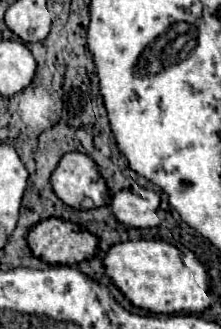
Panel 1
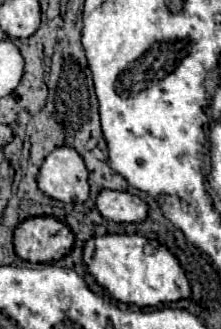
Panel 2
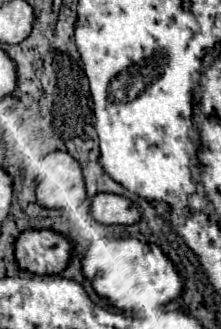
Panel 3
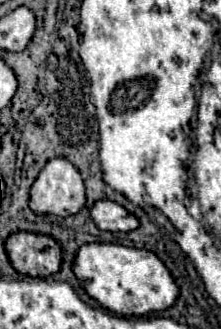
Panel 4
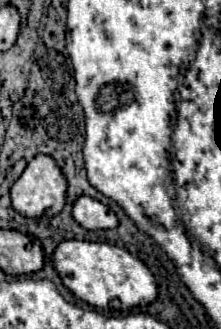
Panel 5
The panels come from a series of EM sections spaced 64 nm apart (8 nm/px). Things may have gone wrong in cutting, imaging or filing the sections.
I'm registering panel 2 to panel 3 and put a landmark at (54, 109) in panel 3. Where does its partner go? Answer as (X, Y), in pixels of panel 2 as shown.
(55, 106)

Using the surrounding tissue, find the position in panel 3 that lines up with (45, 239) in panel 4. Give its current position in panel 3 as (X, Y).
(46, 239)

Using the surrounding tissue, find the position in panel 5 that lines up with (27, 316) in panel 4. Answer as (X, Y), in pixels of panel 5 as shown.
(14, 312)

